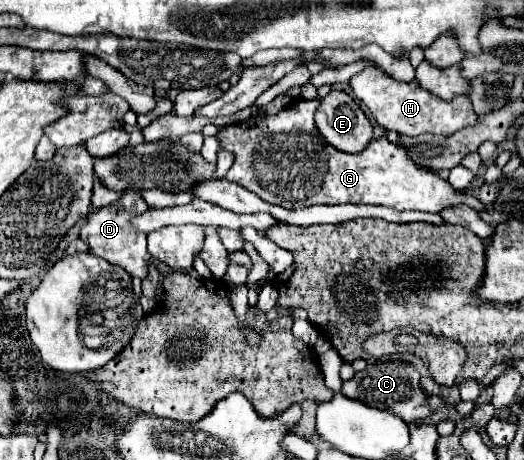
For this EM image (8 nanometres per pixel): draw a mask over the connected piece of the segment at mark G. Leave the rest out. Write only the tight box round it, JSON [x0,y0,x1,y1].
[218,99,484,213]

